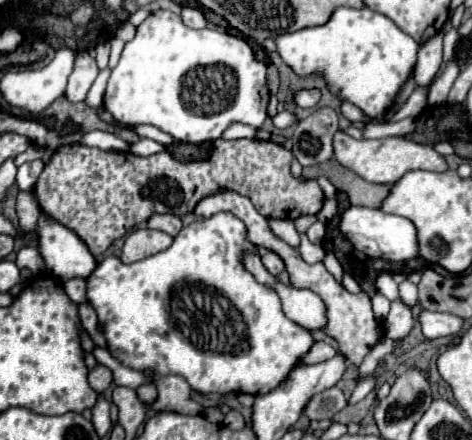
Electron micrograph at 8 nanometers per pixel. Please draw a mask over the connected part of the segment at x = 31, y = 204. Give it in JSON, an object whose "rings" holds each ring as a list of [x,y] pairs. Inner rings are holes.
{"rings":[[[19,191],[16,197],[16,212],[19,219],[19,225],[25,231],[33,231],[37,227],[37,219],[39,219],[39,205],[37,199],[33,197],[33,193],[25,193]]]}

